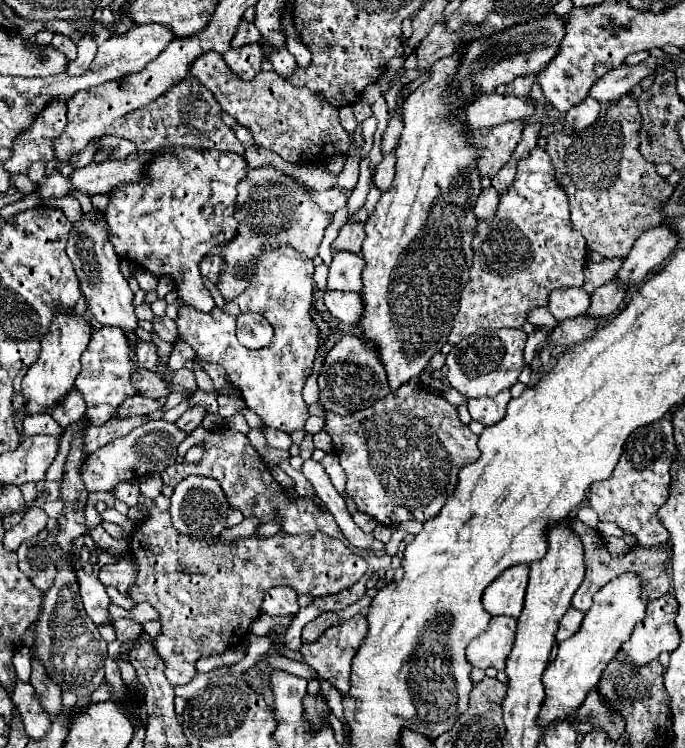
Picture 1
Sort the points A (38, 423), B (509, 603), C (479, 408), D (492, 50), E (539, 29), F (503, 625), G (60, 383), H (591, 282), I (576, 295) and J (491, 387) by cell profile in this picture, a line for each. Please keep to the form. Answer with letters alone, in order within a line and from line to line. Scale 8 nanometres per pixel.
A
B
C
D E
F
G
H
I
J

